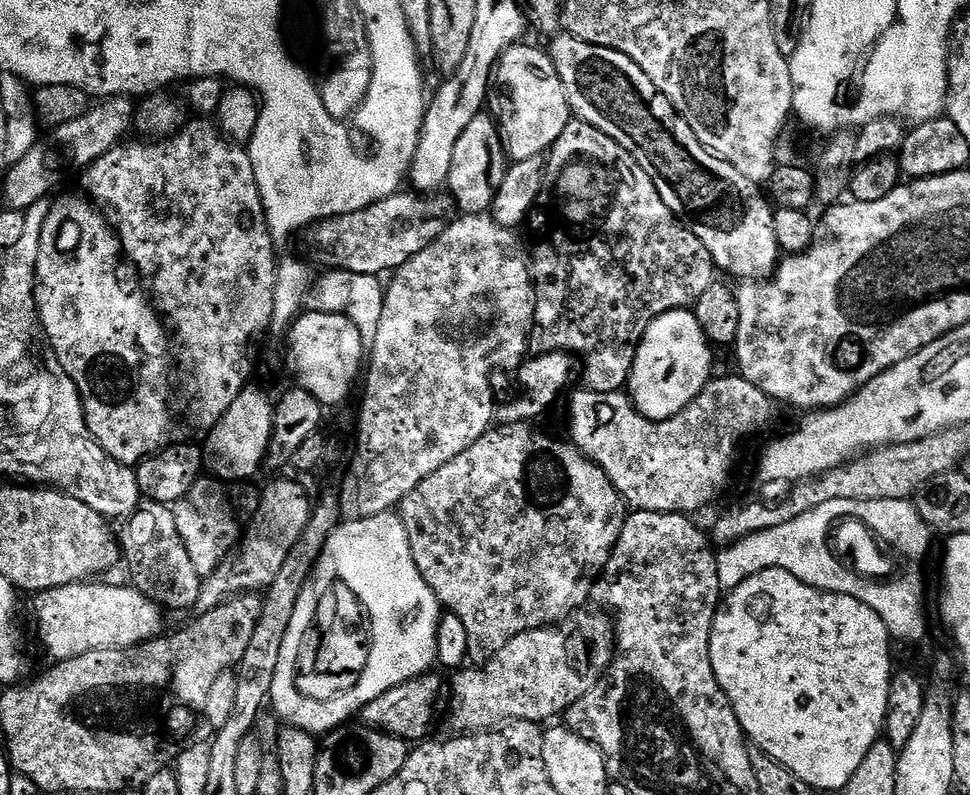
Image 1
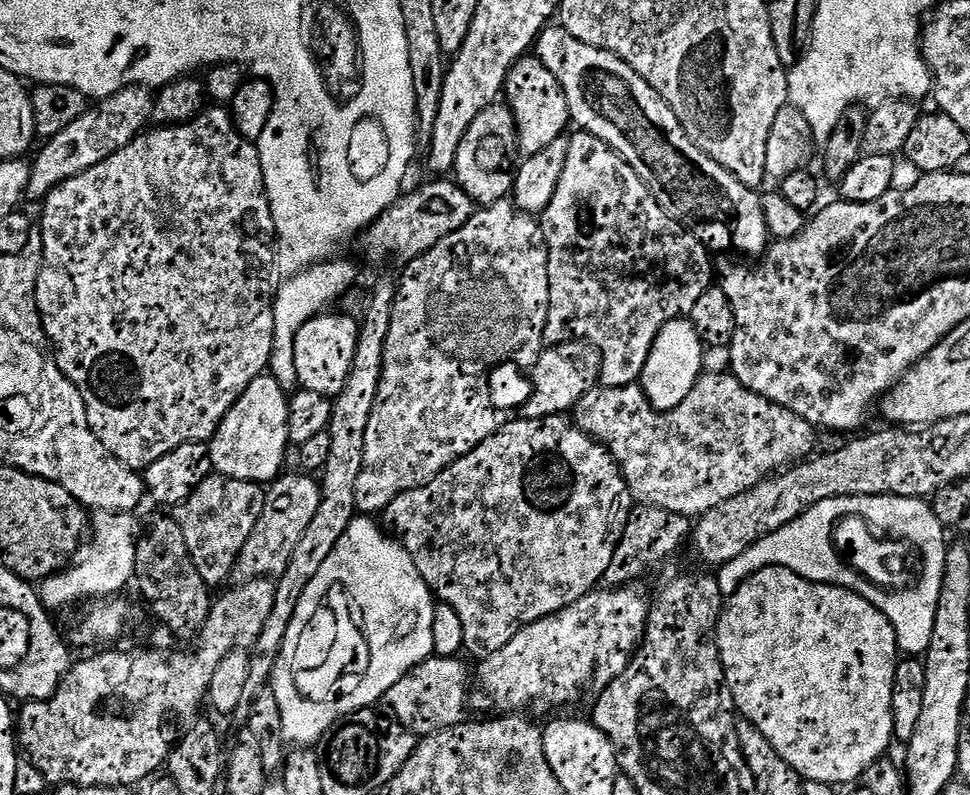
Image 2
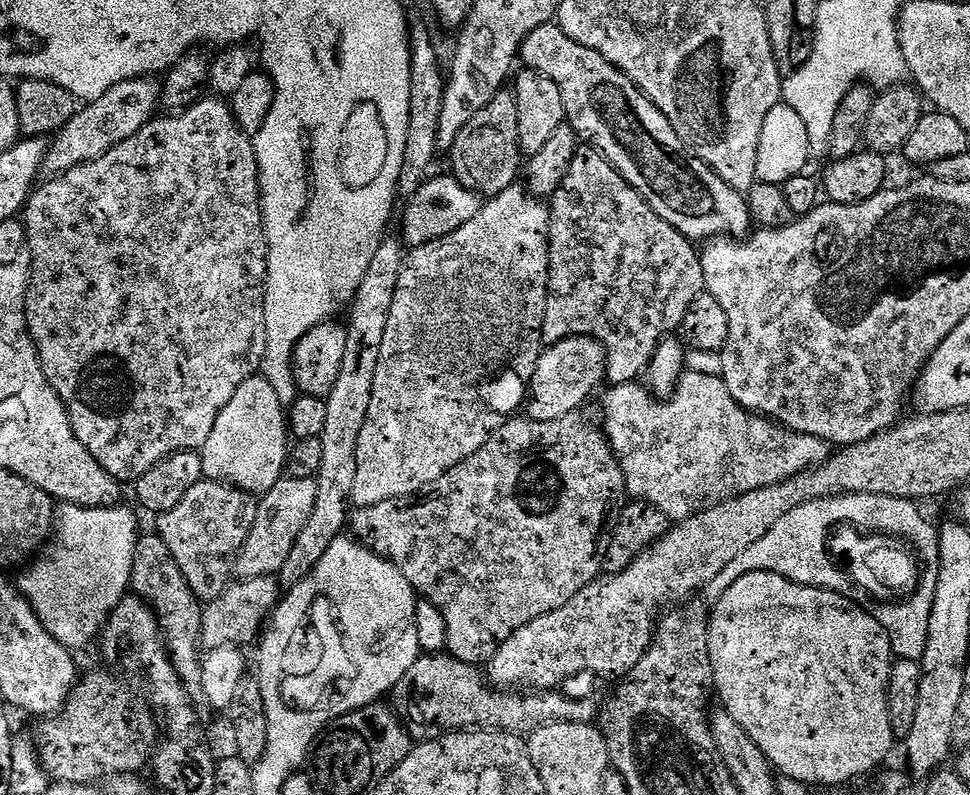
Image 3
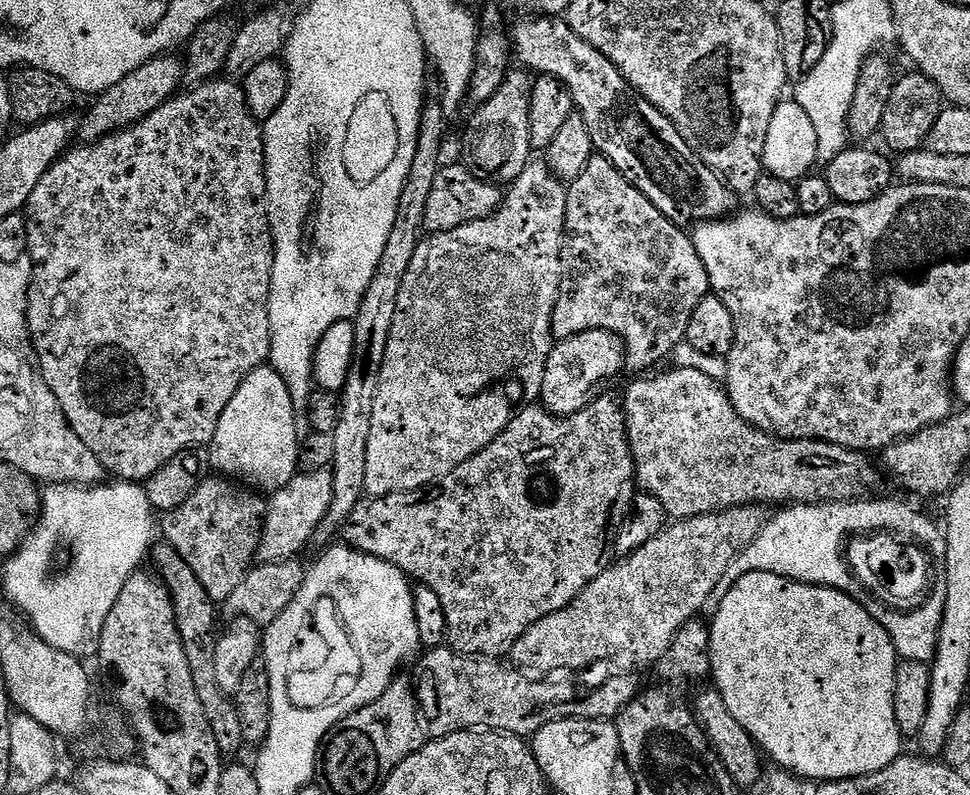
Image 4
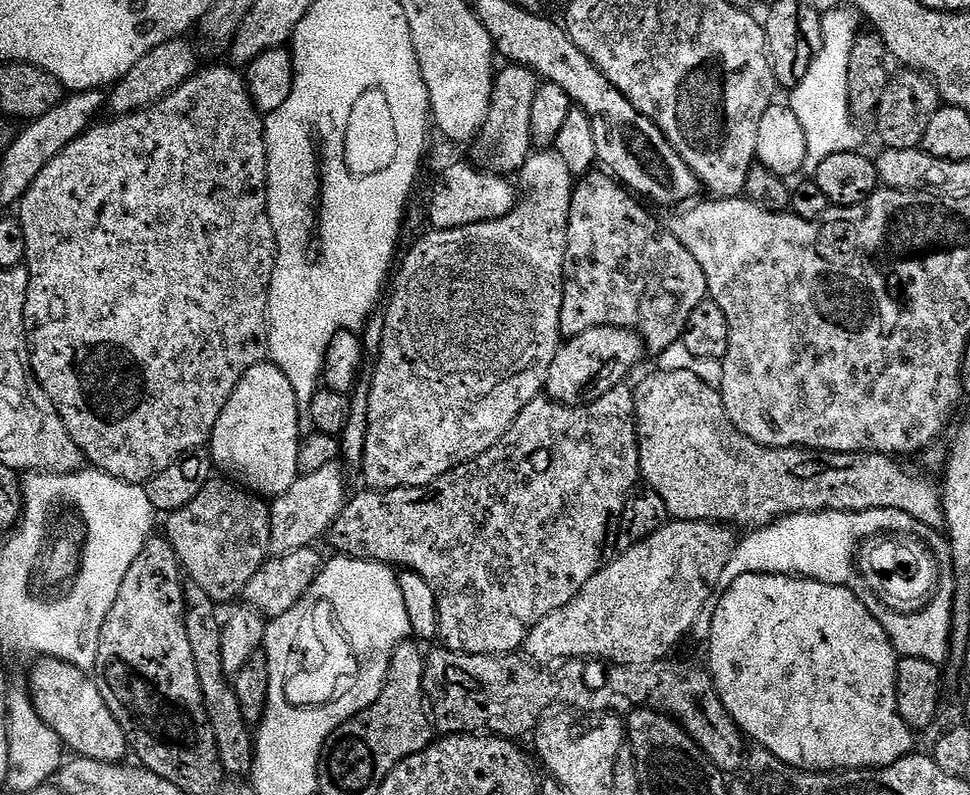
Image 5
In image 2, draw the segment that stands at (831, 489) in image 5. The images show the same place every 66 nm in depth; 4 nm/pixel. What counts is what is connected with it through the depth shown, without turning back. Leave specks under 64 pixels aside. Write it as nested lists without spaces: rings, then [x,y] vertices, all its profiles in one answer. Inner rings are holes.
[[[731,371],[704,372],[694,390],[690,390],[681,404],[668,412],[656,411],[638,386],[597,386],[576,404],[574,423],[587,436],[607,448],[624,475],[637,505],[660,507],[689,518],[704,516],[722,506],[722,502],[756,488],[773,474],[809,459],[817,451],[818,432],[810,422],[806,422],[806,418],[798,418],[798,414],[754,394],[742,386]]]

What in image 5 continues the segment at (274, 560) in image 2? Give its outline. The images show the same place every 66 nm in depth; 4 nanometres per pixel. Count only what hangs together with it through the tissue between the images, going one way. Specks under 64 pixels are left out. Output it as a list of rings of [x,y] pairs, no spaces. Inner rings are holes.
[[[339,463],[322,466],[322,470],[314,470],[314,474],[297,476],[294,486],[281,496],[271,501],[270,530],[272,531],[271,551],[277,556],[285,556],[288,552],[313,547],[316,539],[323,537],[336,520],[336,515],[343,510],[346,503],[344,496],[344,472]]]

